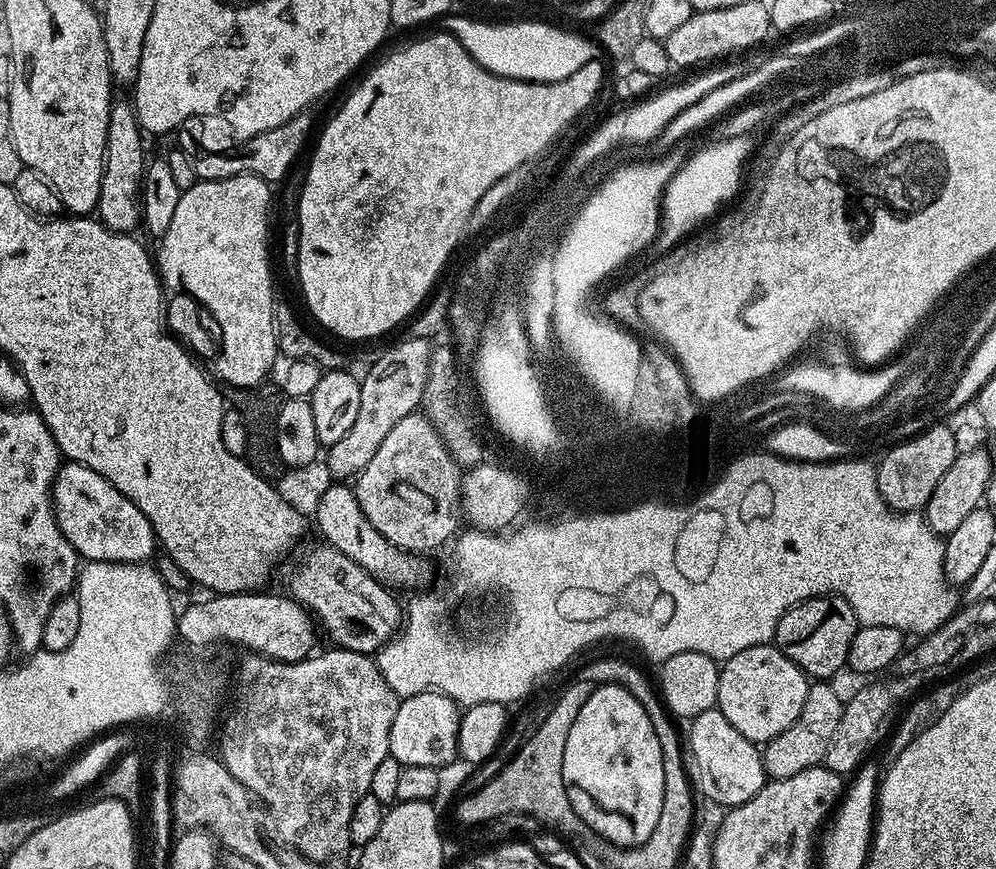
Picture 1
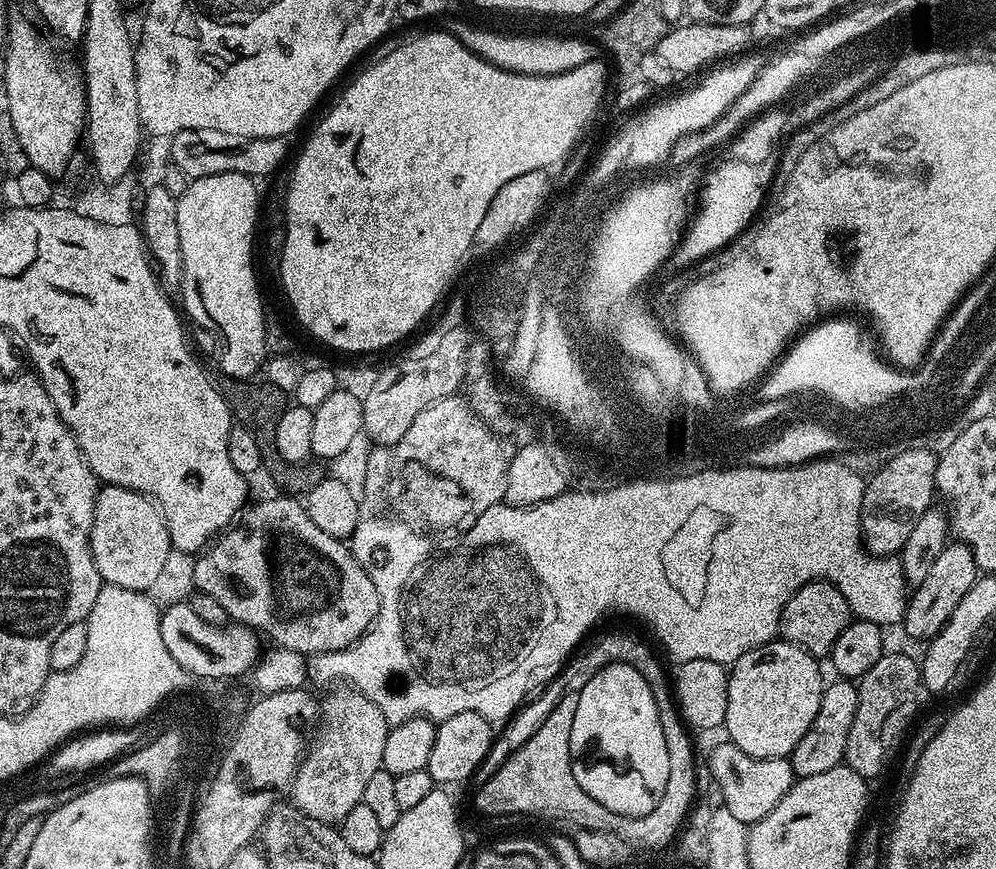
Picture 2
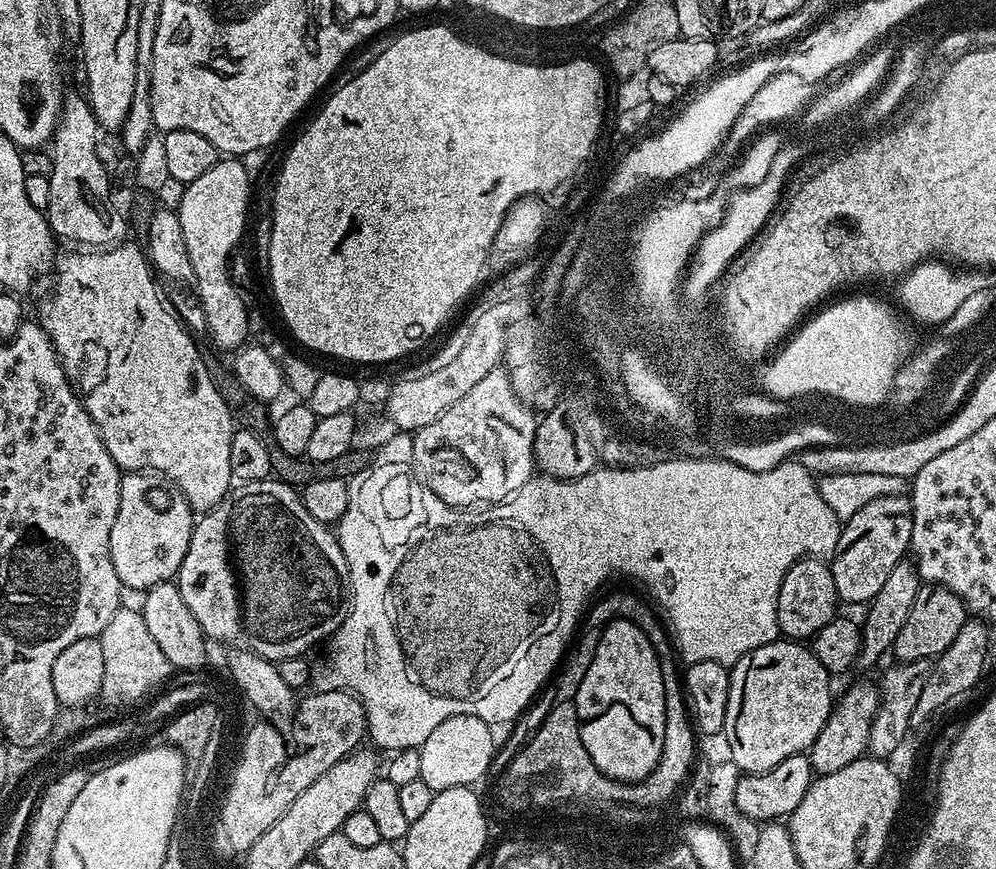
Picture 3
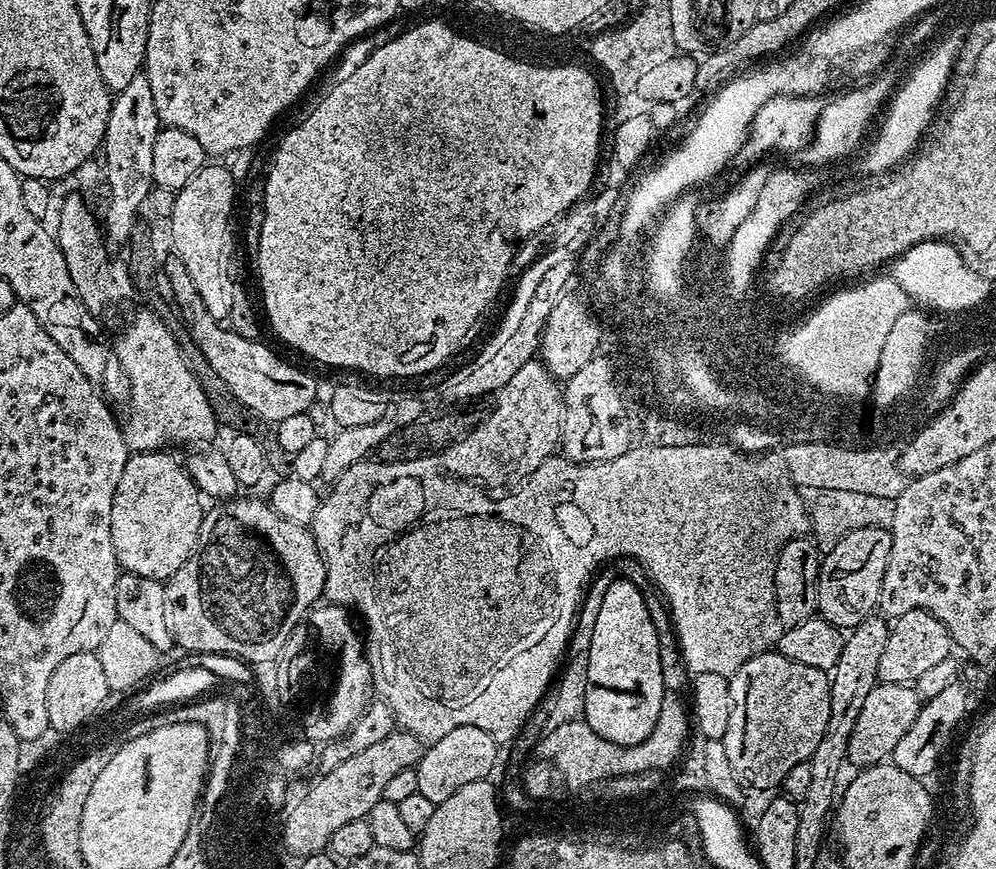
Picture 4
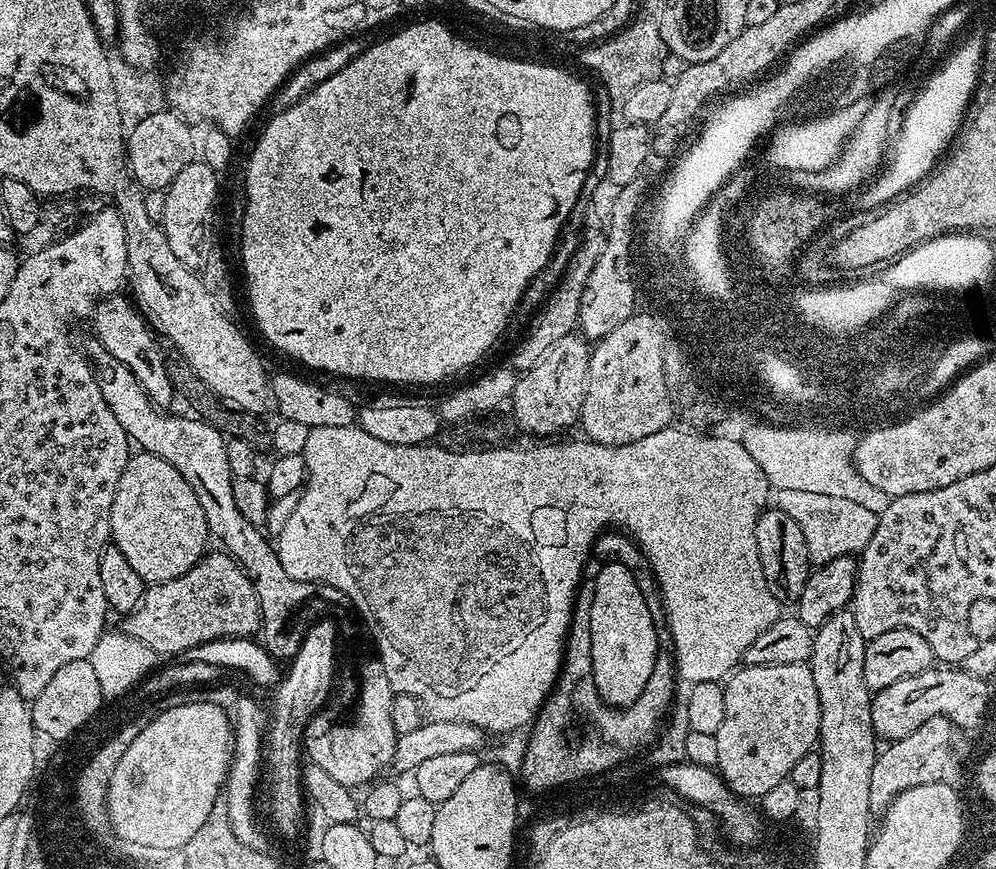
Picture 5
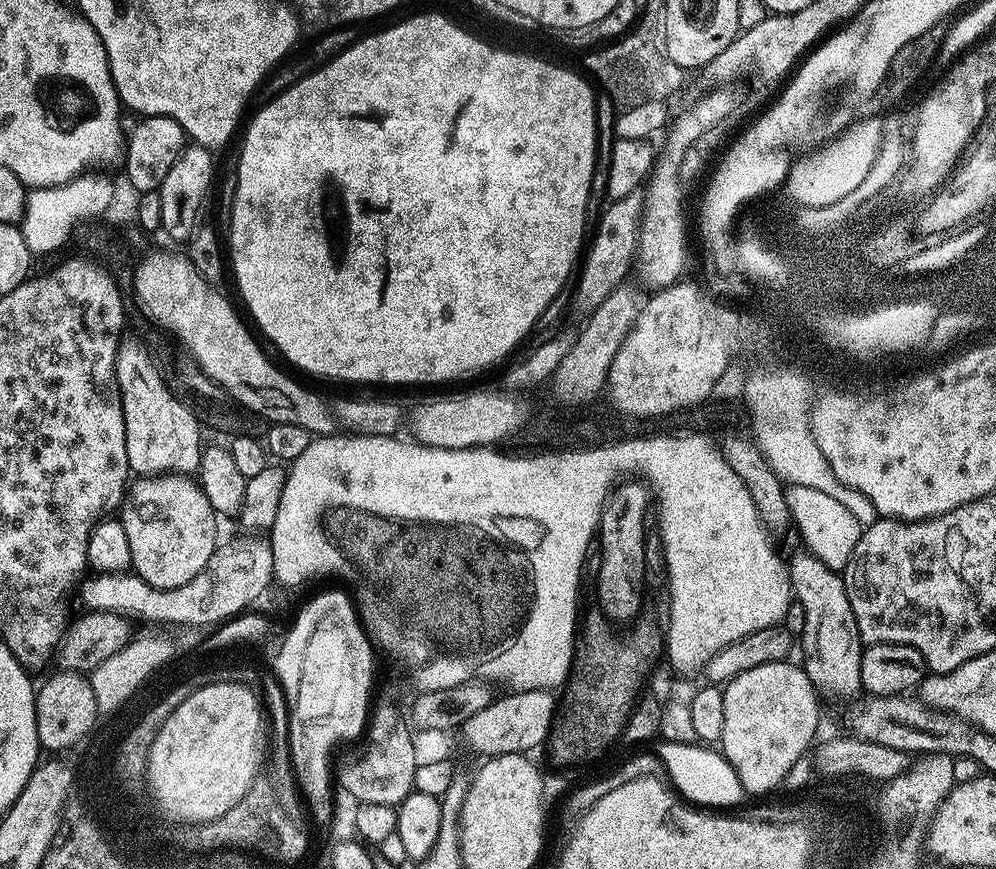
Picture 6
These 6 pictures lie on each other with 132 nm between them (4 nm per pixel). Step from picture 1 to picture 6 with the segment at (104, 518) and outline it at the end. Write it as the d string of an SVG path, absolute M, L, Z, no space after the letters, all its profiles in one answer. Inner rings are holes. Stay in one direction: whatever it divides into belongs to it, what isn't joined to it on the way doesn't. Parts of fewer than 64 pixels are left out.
M184 474L133 479L122 501L118 519L130 542L135 575L155 588L177 588L190 582L190 578L210 562L210 554L214 554L218 543L216 512L199 483Z

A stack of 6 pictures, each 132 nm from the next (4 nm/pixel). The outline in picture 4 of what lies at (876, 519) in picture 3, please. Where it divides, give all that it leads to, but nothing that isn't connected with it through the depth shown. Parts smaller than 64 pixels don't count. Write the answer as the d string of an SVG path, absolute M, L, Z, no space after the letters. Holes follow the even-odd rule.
M862 526L858 530L850 530L850 534L843 536L838 543L831 545L823 553L816 583L816 611L821 620L830 622L835 628L851 630L873 615L874 609L880 603L882 574L886 574L886 562L890 562L891 541L892 534L887 527Z

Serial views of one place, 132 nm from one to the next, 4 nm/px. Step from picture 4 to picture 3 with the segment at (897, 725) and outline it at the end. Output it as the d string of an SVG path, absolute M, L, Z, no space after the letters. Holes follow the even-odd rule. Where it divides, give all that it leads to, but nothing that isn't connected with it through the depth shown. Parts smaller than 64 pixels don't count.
M875 683L852 684L844 692L844 697L837 699L832 705L832 713L826 718L818 738L814 738L806 755L813 773L816 776L835 774L850 766L850 762L859 760L868 752L870 726L874 722L876 712L880 708L880 689Z

